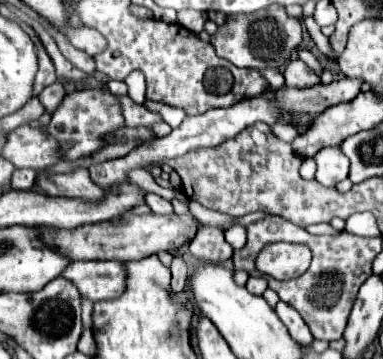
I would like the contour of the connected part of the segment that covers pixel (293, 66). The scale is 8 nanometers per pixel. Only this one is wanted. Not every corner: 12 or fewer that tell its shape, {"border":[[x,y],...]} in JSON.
{"border":[[299,58],[283,70],[287,88],[319,84],[319,76]]}

